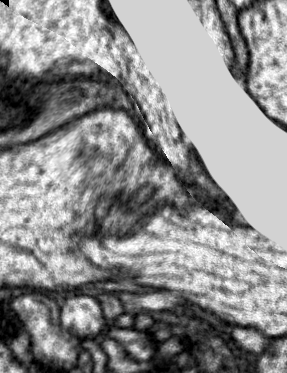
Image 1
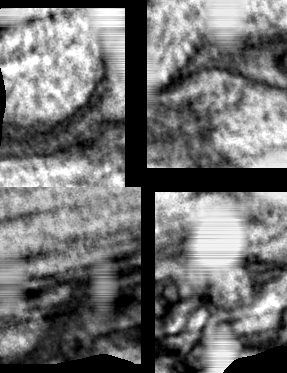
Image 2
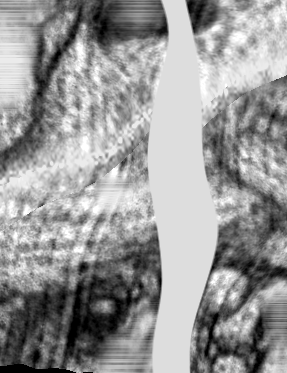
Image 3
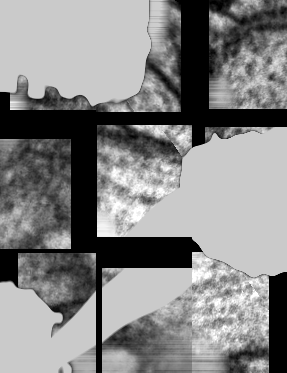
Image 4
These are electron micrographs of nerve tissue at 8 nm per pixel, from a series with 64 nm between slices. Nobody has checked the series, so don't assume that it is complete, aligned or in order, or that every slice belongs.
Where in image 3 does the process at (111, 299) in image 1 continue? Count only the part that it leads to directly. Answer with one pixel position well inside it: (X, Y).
(150, 281)

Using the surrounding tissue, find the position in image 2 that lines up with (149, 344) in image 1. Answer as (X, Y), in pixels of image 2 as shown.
(168, 319)

